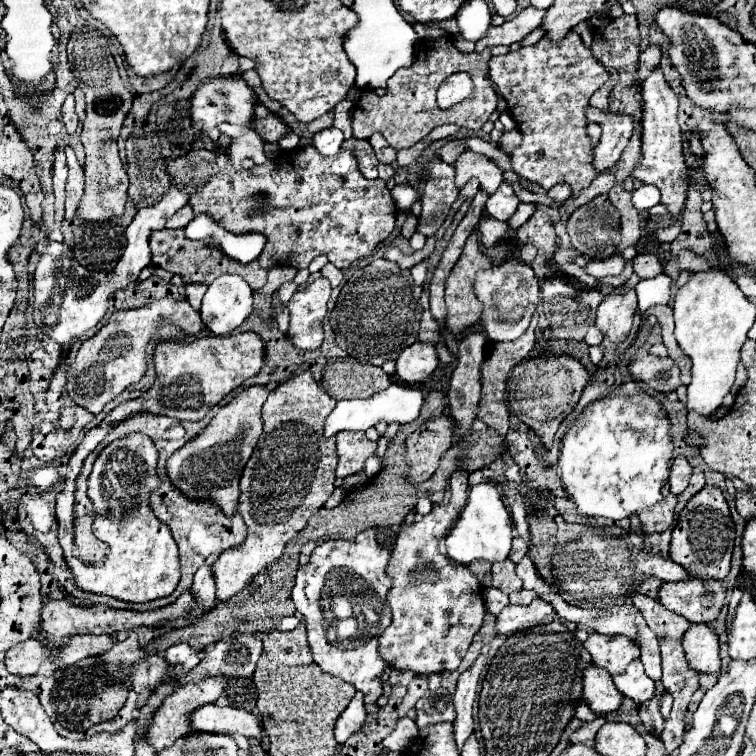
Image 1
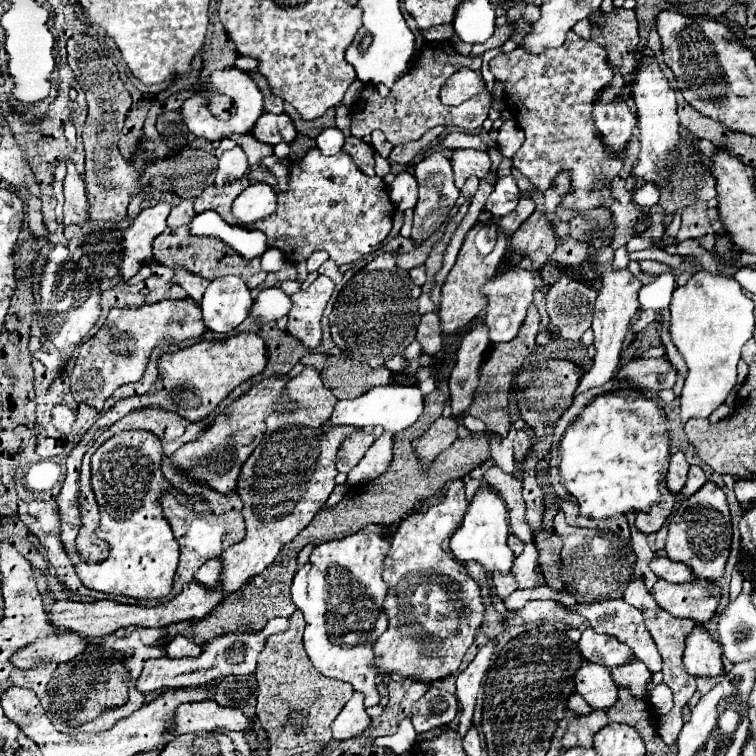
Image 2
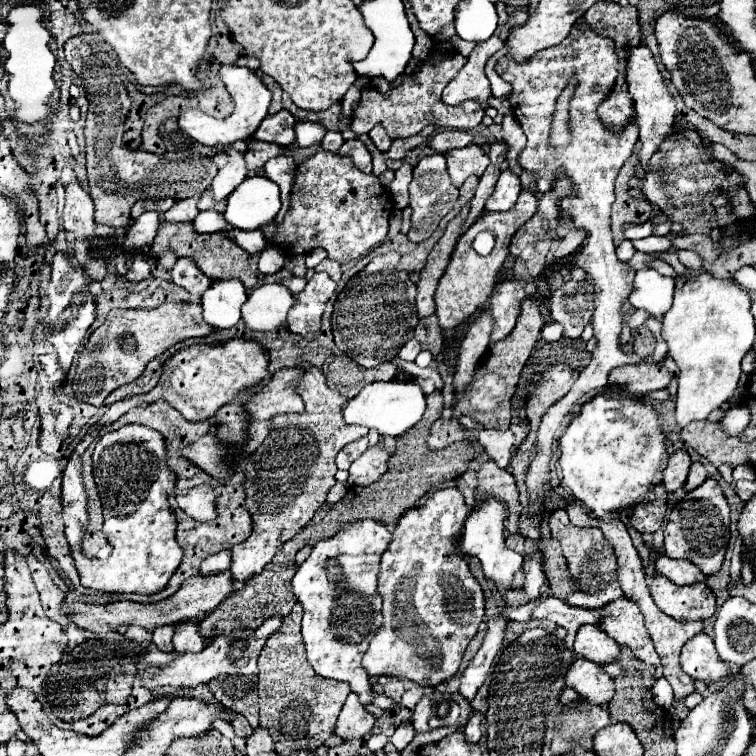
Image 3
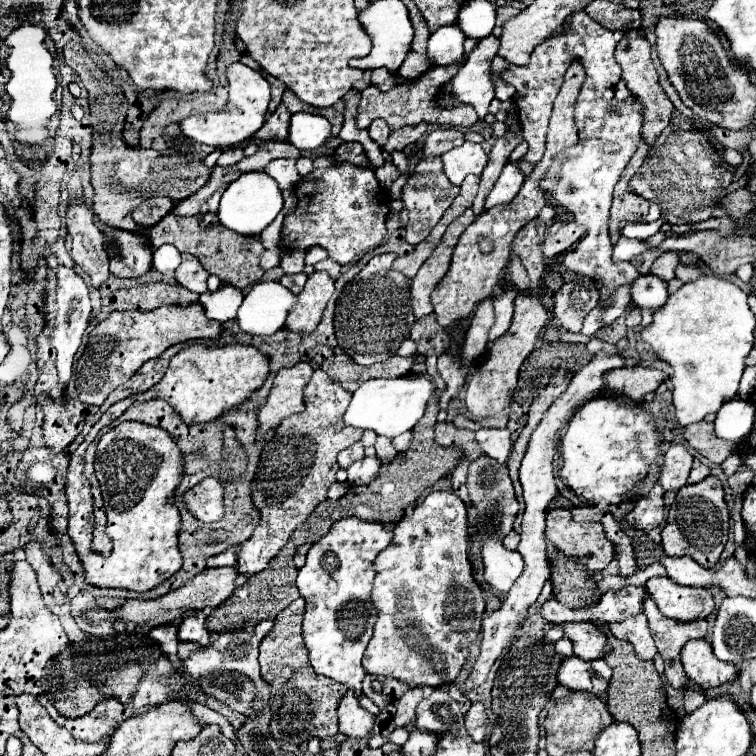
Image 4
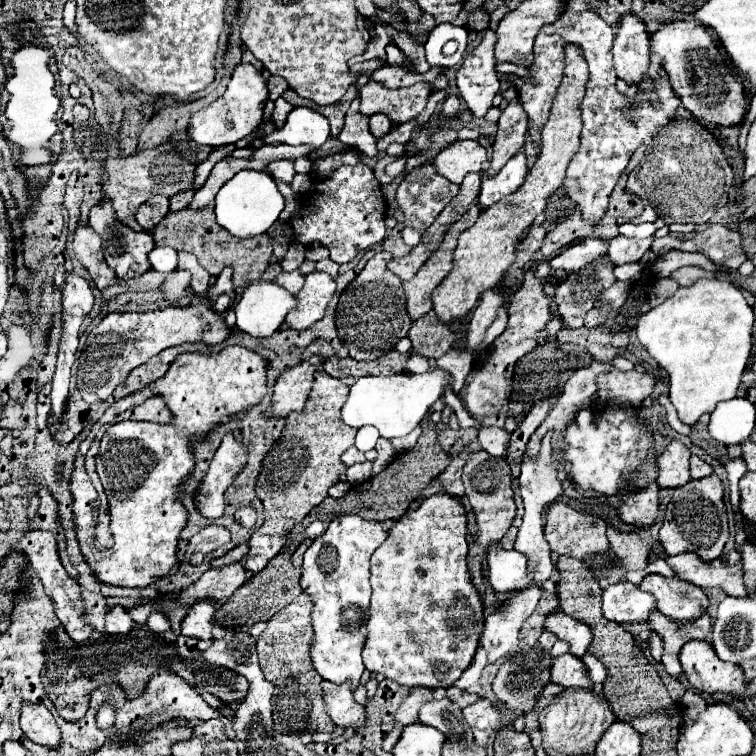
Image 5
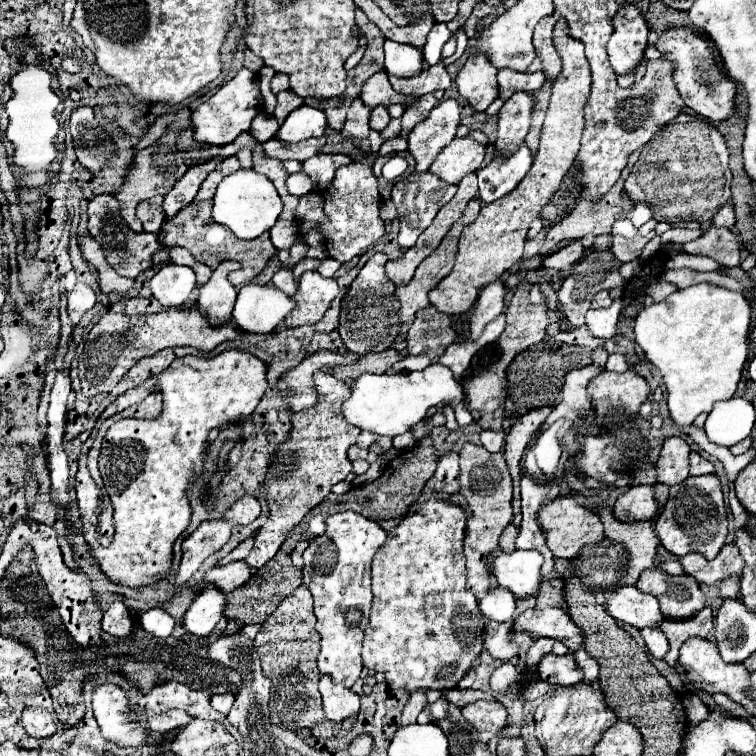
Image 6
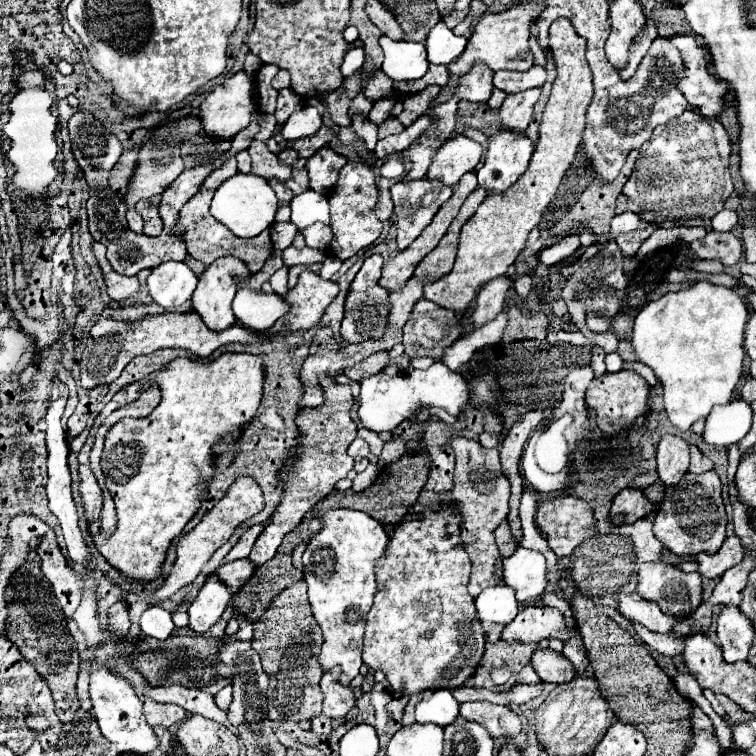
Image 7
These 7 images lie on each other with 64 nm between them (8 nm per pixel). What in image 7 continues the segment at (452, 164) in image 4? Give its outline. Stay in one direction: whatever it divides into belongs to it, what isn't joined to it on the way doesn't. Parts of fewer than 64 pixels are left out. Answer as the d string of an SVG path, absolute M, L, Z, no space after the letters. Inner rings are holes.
M462 134L446 140L432 156L432 164L426 172L428 180L440 180L446 186L458 184L458 180L476 168L482 158L482 146Z

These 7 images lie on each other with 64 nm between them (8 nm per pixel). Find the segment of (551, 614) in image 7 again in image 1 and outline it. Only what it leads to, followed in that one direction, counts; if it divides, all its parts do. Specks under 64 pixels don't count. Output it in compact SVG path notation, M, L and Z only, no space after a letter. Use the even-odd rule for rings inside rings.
M592 632L586 640L586 650L592 656L592 662L600 668L606 668L610 674L624 672L626 666L640 656L636 644L624 636L604 636Z

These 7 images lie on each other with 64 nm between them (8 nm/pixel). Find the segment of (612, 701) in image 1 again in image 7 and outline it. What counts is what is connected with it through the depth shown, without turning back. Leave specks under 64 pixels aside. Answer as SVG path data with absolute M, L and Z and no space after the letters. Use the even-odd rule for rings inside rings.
M550 648L536 650L530 658L530 664L542 682L554 682L554 684L560 682L562 684L562 682L568 682L574 674L572 662L564 654L558 654Z

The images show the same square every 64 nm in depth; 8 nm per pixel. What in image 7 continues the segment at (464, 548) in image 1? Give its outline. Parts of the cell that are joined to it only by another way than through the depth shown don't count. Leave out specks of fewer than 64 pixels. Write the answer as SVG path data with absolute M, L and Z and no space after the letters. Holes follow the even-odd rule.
M518 548L512 556L502 560L504 564L504 580L516 592L518 602L536 600L548 584L546 560L540 552Z

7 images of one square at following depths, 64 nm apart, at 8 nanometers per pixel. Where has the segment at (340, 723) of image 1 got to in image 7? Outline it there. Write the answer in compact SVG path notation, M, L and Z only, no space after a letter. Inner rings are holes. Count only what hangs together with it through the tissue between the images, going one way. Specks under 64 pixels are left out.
M332 668L332 670L324 672L324 676L320 680L320 688L324 694L322 712L330 718L344 718L350 712L350 708L354 706L352 688L340 684L338 676L340 676L340 668Z

